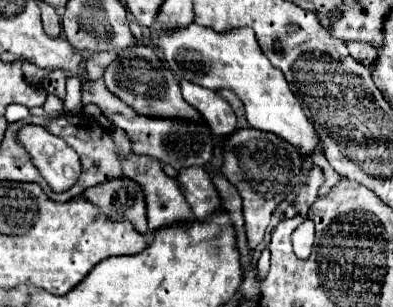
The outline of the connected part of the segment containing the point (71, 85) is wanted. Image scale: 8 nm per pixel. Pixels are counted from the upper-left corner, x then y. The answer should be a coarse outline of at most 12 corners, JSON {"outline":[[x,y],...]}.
{"outline":[[67,81],[65,113],[81,113],[81,81]]}

